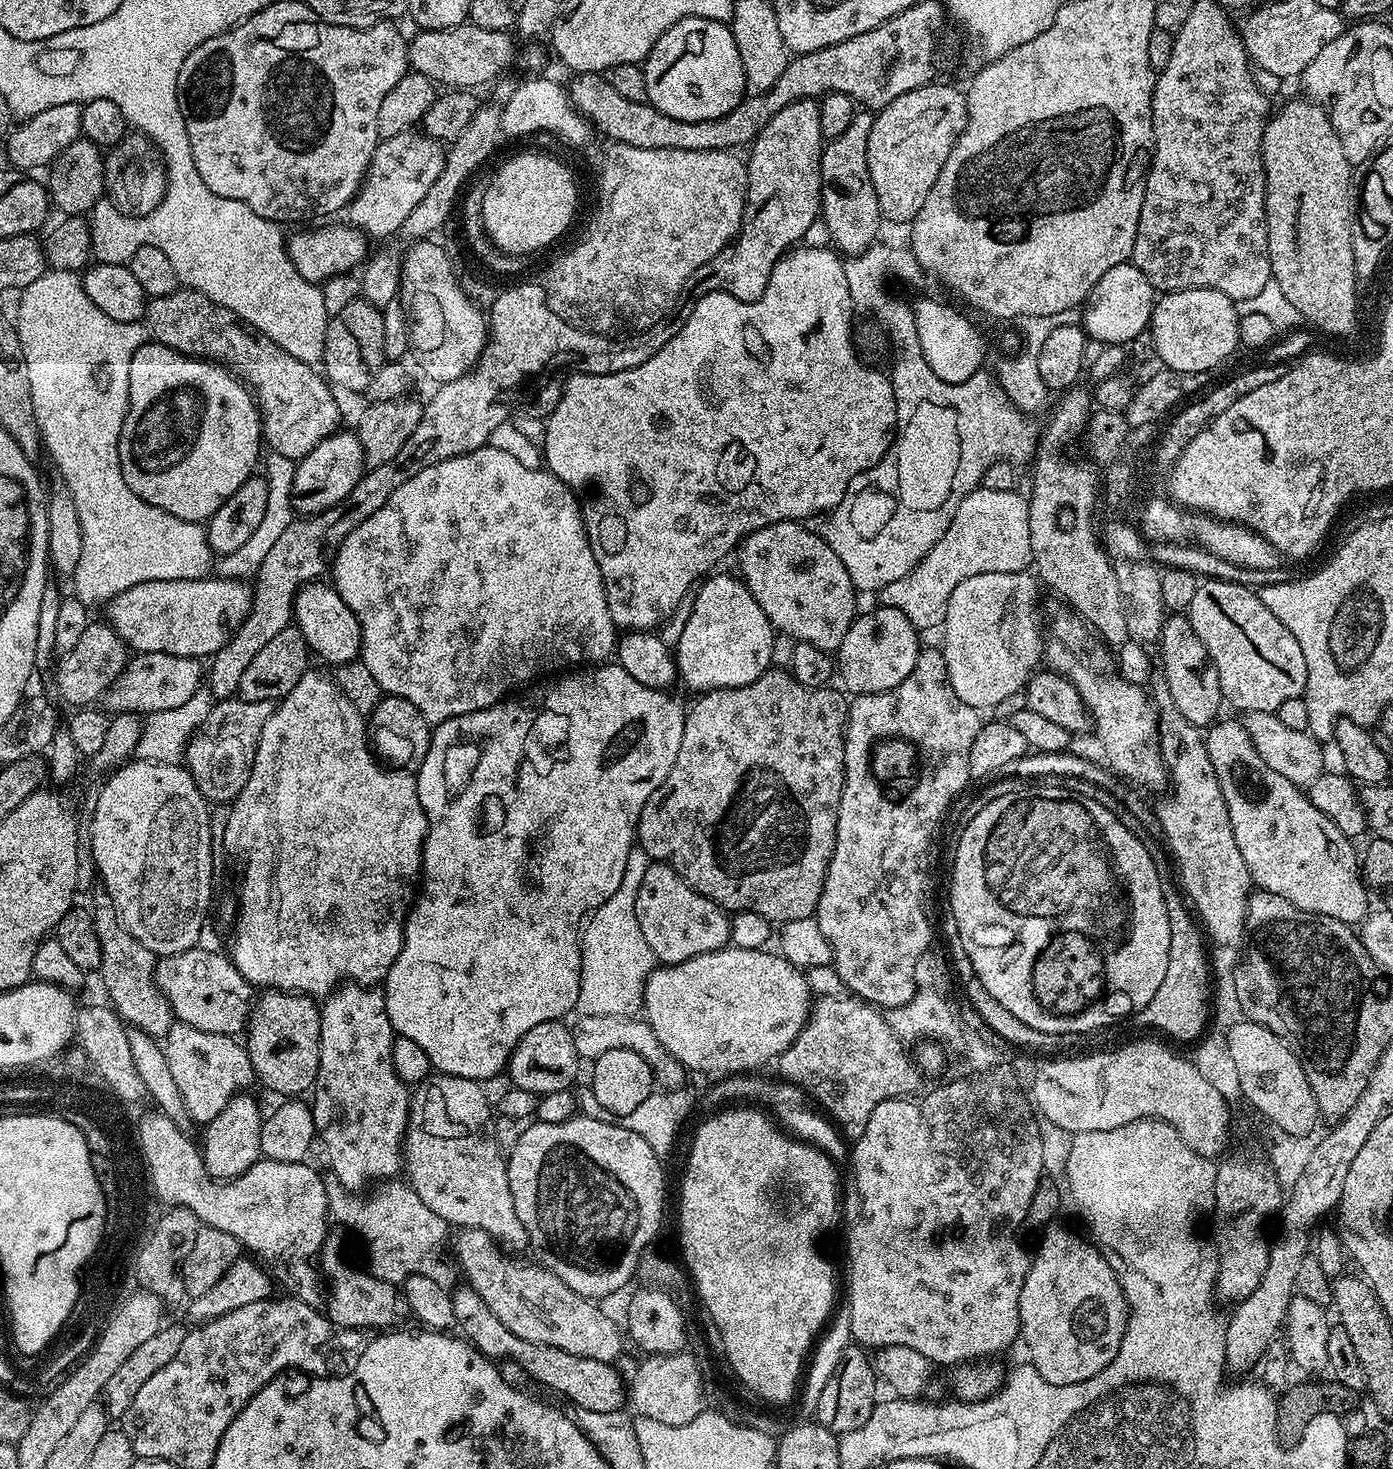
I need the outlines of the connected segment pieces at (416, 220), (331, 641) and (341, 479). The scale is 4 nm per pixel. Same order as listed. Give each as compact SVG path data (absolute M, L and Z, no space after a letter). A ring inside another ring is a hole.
M499 103L488 104L485 108L484 105L477 107L474 118L470 118L470 126L466 126L466 130L462 130L462 134L458 134L458 138L447 145L444 169L438 176L438 182L430 186L430 190L426 192L426 198L422 198L422 202L418 202L414 210L410 210L406 222L402 222L398 240L401 240L404 246L411 246L417 240L429 239L436 234L432 232L438 231L451 218L452 207L460 196L460 187L491 158L496 143L502 140L500 109Z
M319 579L303 584L292 600L292 619L302 638L306 638L308 651L313 657L321 656L331 666L348 664L359 657L362 630L358 618L354 618L354 610L342 602L331 583Z
M337 430L318 442L318 446L314 446L314 450L310 450L310 454L306 454L297 463L292 487L292 507L297 513L312 516L315 512L341 504L364 477L366 465L360 439L355 431L344 431Z

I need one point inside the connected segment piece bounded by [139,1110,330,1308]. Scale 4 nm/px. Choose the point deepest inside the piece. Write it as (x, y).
(280, 1211)

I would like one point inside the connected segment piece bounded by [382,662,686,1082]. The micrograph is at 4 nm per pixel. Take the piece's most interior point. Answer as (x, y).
(532, 804)

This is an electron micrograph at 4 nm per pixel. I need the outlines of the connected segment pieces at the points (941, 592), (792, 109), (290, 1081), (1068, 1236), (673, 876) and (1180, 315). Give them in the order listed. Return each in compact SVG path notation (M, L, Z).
M981 486L962 498L950 526L946 526L946 534L934 542L934 550L906 578L898 578L898 582L881 588L878 599L883 607L902 610L918 630L939 629L946 618L946 602L950 602L950 594L954 594L958 582L966 582L974 574L1027 572L1031 564L1027 499L1008 488Z
M815 99L811 100L795 100L790 102L790 106L786 106L782 110L778 110L778 114L774 114L770 118L770 122L765 128L758 133L755 140L750 145L752 153L746 156L748 166L748 200L744 204L744 221L740 223L740 231L737 232L735 240L732 241L729 247L723 248L709 264L698 266L698 270L694 270L694 274L690 274L690 278L686 282L682 296L688 302L695 302L703 298L711 292L725 292L734 298L738 298L747 304L758 302L766 294L766 286L770 282L770 274L774 270L774 266L780 261L781 256L785 255L791 249L791 244L800 244L803 241L806 230L810 230L810 226L814 226L822 216L820 211L820 154L822 145L825 143L824 135L822 134L822 122L820 121L820 106Z
M264 990L255 997L252 1005L252 1015L248 1018L246 1029L246 1047L252 1063L252 1070L257 1081L260 1080L272 1092L277 1092L280 1098L296 1098L307 1093L315 1085L320 1061L320 1021L321 1005L311 996L289 994L279 990Z
M1060 1222L1043 1229L1040 1249L1031 1257L1020 1295L1020 1336L1028 1347L1027 1359L1054 1386L1086 1382L1094 1378L1118 1354L1128 1324L1128 1303L1108 1257L1083 1235L1063 1228Z
M663 862L649 863L646 878L638 886L638 902L634 902L642 938L661 965L681 964L698 954L718 952L729 947L729 913L710 898L698 894L688 883Z
M1187 288L1181 292L1166 292L1157 299L1156 303L1152 305L1152 323L1150 325L1150 336L1152 332L1151 347L1158 354L1161 365L1170 371L1184 371L1197 373L1211 373L1211 368L1216 368L1228 355L1231 354L1235 348L1240 344L1240 335L1238 334L1238 326L1240 325L1240 313L1236 311L1236 301L1231 300L1226 294L1222 294L1218 290L1210 290L1209 288Z

